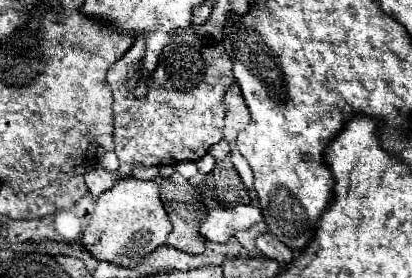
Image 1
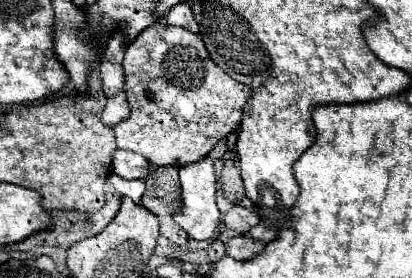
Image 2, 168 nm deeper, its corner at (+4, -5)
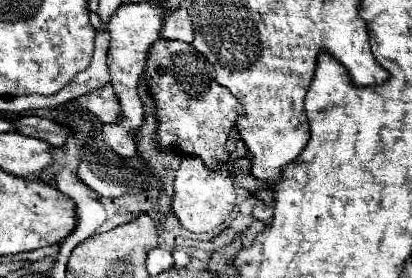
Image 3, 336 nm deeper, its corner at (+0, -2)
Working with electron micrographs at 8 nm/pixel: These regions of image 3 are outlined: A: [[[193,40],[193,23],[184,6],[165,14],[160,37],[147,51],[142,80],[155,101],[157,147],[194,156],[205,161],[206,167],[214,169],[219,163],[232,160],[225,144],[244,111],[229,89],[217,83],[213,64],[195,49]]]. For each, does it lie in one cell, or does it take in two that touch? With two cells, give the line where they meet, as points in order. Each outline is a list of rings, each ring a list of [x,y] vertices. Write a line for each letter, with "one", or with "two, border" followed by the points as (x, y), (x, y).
A: two, border (160, 37), (163, 36), (166, 39), (178, 39), (191, 43)

